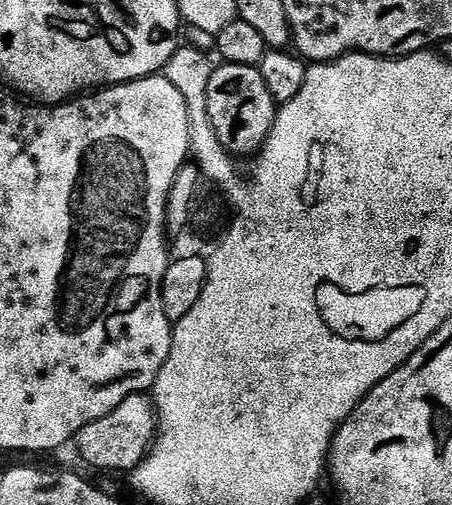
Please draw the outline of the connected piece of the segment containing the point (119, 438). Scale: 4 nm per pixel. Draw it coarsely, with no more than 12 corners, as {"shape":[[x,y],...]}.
{"shape":[[129,395],[81,427],[87,465],[130,474],[155,444],[155,403]]}

